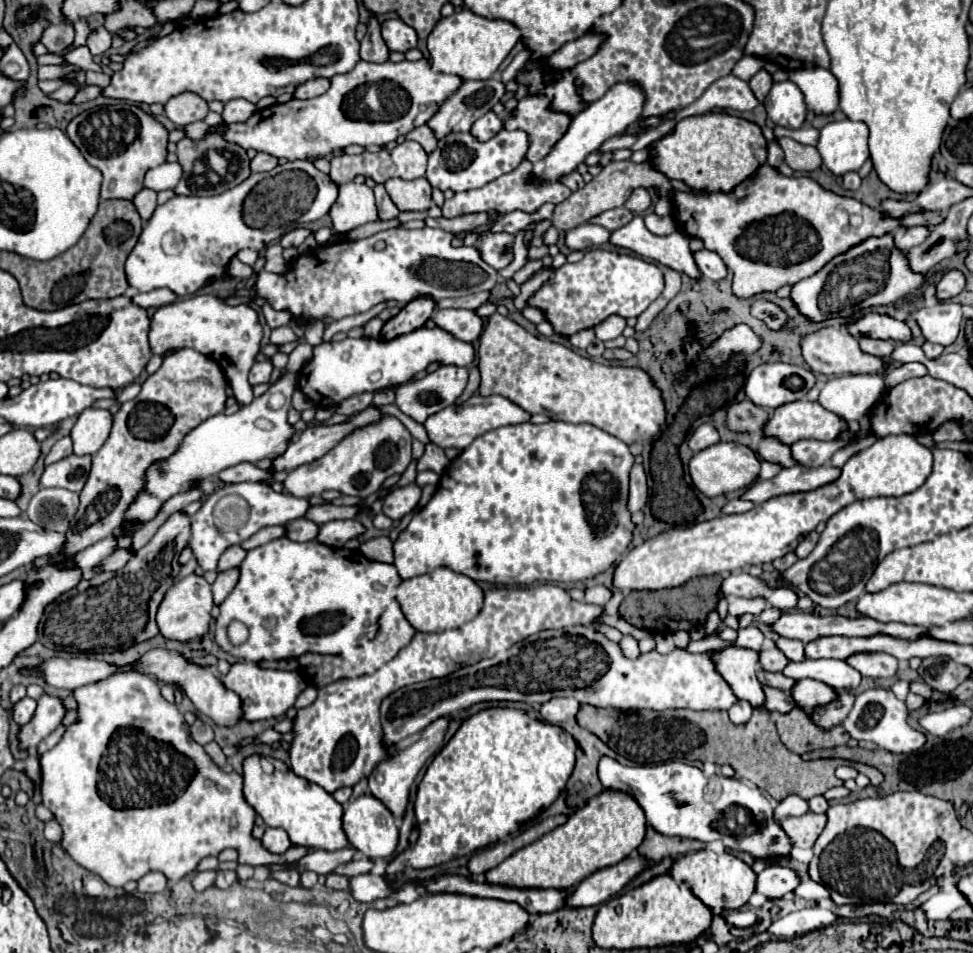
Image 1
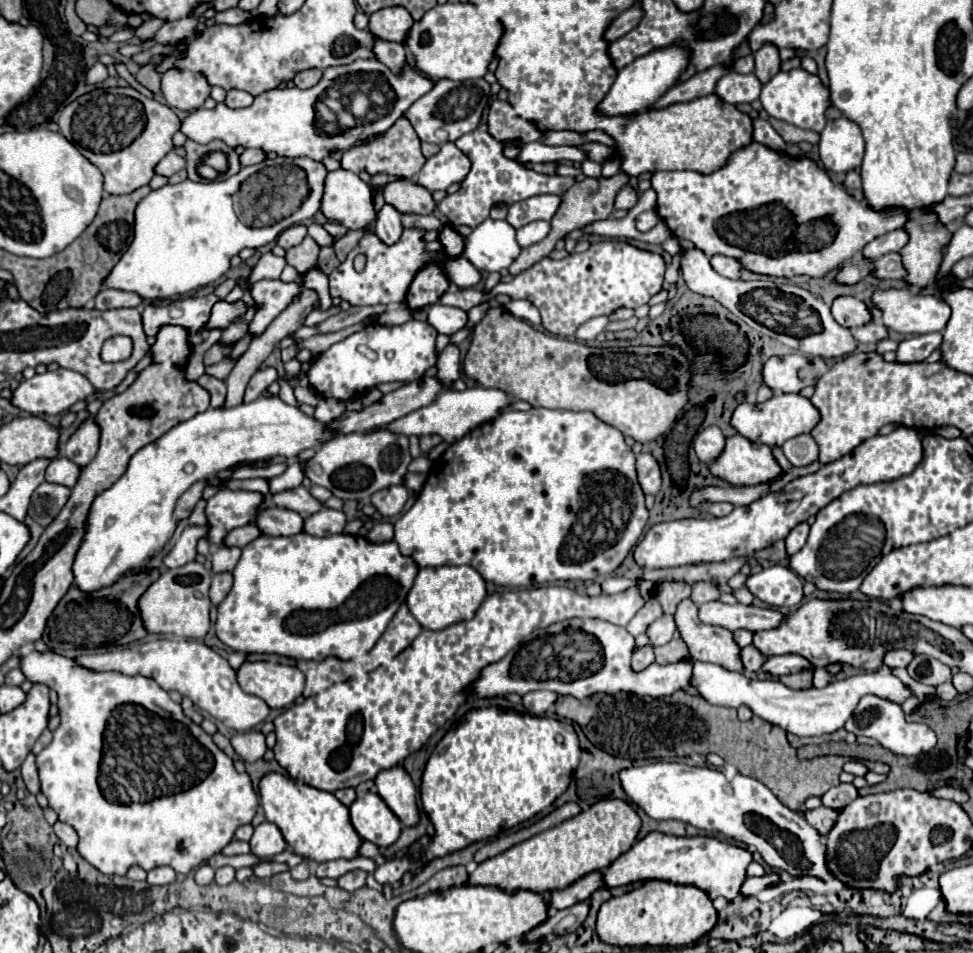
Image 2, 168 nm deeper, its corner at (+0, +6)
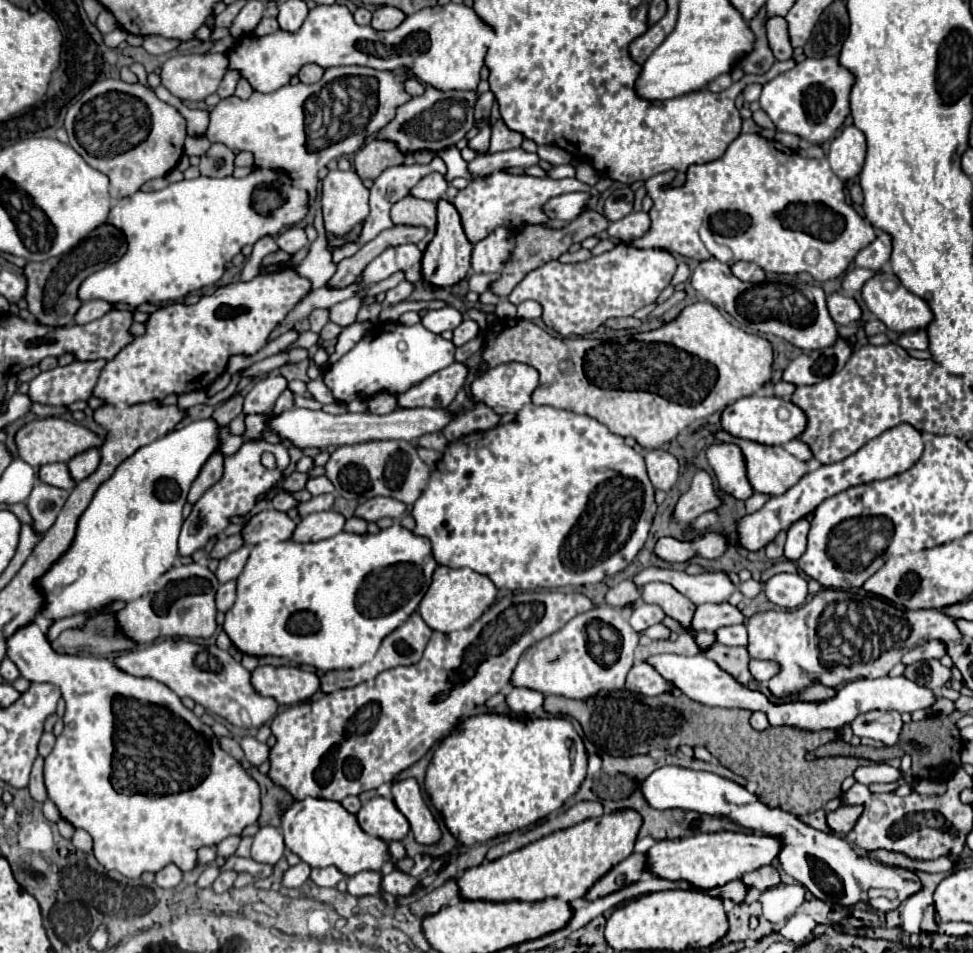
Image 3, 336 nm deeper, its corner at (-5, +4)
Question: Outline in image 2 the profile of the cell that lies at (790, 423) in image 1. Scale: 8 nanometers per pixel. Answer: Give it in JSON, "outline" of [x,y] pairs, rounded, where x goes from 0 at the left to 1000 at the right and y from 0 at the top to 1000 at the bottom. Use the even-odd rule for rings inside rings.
{"outline":[[[800,413],[787,420],[785,424],[761,424],[754,430],[752,447],[773,464],[789,466],[789,468],[804,468],[808,462],[835,453],[835,449],[843,443],[843,432],[837,424],[822,416],[822,413]]]}

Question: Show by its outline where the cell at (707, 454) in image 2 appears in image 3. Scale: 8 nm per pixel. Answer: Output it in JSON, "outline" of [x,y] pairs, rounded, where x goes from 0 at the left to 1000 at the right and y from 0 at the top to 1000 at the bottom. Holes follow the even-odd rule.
{"outline":[[[733,466],[727,472],[727,483],[735,495],[737,510],[741,516],[757,525],[768,525],[774,520],[776,514],[768,502],[766,481],[757,466]]]}

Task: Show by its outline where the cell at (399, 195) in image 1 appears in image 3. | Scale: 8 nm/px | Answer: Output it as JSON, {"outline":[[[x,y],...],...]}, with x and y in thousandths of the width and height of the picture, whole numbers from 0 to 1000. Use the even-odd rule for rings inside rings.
{"outline":[[[416,206],[412,212],[408,212],[402,220],[402,231],[406,235],[416,235],[416,237],[435,237],[441,243],[447,241],[449,218],[445,212],[429,210],[424,206]]]}

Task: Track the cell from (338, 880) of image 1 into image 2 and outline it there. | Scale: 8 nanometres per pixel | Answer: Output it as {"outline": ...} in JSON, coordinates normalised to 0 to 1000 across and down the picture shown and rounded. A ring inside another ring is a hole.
{"outline":[[[362,913],[362,915],[356,915],[354,919],[347,921],[347,930],[356,936],[364,936],[368,932],[372,932],[376,928],[376,917],[370,915],[370,913]]]}

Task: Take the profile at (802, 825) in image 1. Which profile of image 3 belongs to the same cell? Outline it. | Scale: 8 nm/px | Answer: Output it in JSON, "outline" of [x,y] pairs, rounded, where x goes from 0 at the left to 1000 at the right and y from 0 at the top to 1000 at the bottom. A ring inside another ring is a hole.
{"outline":[[[864,846],[858,852],[850,854],[850,865],[856,873],[871,875],[881,865],[885,852],[887,852],[887,846]]]}

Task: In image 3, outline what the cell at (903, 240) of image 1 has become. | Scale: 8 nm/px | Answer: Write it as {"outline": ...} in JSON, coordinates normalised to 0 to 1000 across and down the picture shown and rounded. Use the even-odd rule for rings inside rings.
{"outline":[[[903,241],[901,250],[895,256],[891,256],[887,262],[883,262],[877,275],[879,279],[885,279],[885,281],[905,283],[914,275],[914,269],[916,269],[916,250],[914,246]]]}

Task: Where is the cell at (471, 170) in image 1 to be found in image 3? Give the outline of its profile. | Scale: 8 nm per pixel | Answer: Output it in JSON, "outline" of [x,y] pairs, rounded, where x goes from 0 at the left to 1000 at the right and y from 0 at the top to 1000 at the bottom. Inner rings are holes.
{"outline":[[[441,183],[437,185],[427,197],[422,197],[422,206],[424,208],[433,208],[433,210],[443,210],[449,212],[459,199],[459,191],[455,187],[455,183]]]}

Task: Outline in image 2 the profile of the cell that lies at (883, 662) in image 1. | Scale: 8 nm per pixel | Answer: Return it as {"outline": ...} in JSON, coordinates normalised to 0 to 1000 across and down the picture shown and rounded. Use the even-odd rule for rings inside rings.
{"outline":[[[915,682],[915,684],[909,688],[909,697],[911,697],[913,701],[931,701],[937,690],[939,690],[939,686],[933,684],[933,682]]]}

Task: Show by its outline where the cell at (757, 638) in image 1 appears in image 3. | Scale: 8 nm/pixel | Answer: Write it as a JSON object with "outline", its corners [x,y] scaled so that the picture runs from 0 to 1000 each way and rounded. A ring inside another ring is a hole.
{"outline":[[[764,655],[755,657],[743,657],[735,661],[735,672],[745,678],[766,678],[768,674],[768,661]]]}

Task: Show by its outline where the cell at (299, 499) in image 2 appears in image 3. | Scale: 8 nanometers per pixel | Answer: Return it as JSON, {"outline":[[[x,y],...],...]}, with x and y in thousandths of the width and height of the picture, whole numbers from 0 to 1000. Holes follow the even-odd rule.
{"outline":[[[289,516],[289,518],[285,518],[283,523],[281,523],[281,533],[283,535],[289,535],[289,537],[295,537],[297,533],[303,533],[305,531],[305,525],[299,520],[299,518],[295,518],[295,516]]]}

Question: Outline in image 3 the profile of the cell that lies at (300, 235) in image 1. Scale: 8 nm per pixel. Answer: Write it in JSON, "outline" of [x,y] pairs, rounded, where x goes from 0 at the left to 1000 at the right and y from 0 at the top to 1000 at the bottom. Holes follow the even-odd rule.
{"outline":[[[299,237],[299,239],[295,239],[293,243],[289,243],[289,246],[285,248],[285,258],[287,258],[291,264],[295,264],[295,267],[303,267],[303,264],[309,262],[311,258],[318,258],[318,252],[316,252],[311,239]]]}

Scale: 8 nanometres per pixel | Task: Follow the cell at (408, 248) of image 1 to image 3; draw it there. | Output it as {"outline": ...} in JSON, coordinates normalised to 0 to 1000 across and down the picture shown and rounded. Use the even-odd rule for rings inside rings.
{"outline":[[[414,294],[414,296],[412,296],[408,302],[404,302],[404,304],[400,304],[400,306],[398,306],[394,321],[408,319],[408,317],[416,315],[416,313],[418,313],[422,306],[424,306],[424,300],[420,300],[420,296],[416,296],[416,294]]]}

